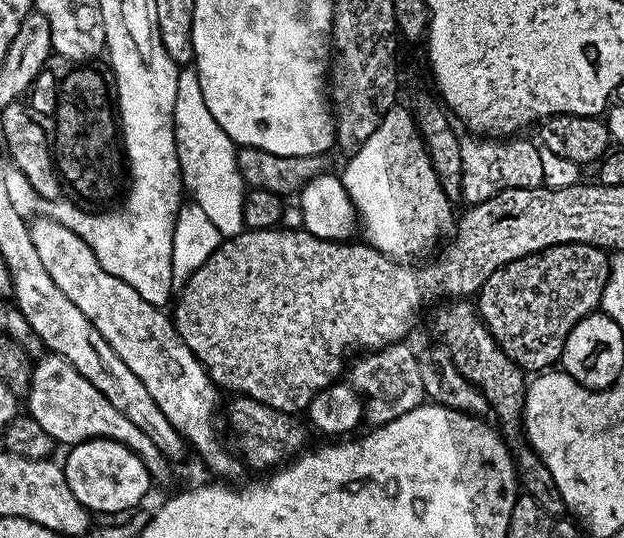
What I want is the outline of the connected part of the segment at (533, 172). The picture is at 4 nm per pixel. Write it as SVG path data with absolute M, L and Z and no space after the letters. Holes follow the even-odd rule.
M522 136L513 140L461 139L460 160L462 161L462 198L467 203L483 202L496 196L501 190L528 188L543 185L544 169L540 160L539 147L525 142ZM478 141L478 142L473 142ZM490 141L490 142L482 142Z

